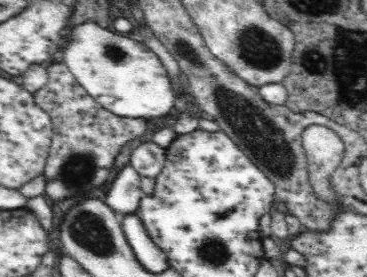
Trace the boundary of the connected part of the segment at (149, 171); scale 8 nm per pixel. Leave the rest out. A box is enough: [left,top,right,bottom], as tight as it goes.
[131,142,167,180]

